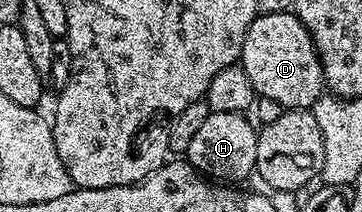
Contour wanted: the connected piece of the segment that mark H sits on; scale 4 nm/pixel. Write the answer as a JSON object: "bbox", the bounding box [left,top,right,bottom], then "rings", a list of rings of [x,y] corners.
{"bbox":[185,111,258,185],"rings":[[[211,111],[208,121],[200,125],[196,137],[186,146],[185,162],[191,163],[199,173],[222,185],[242,185],[255,174],[256,141],[258,131],[255,124],[243,112],[220,113]]]}

